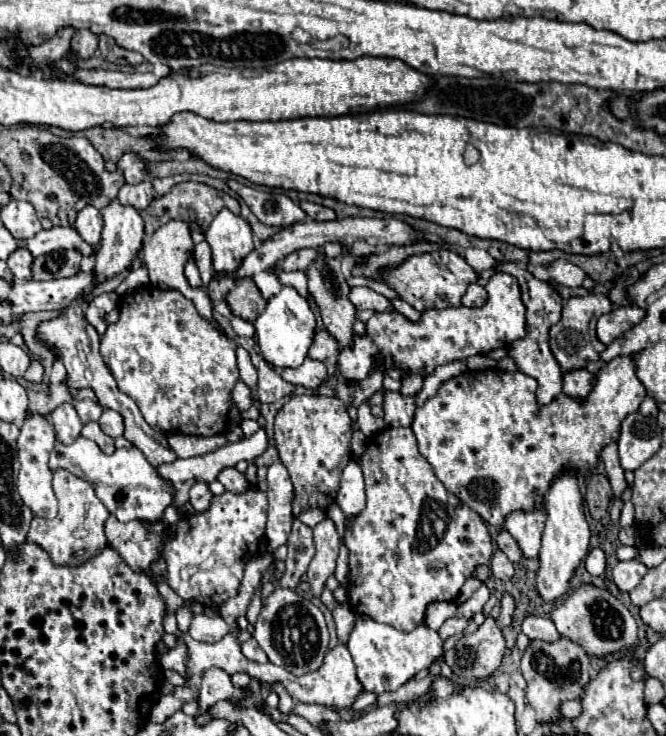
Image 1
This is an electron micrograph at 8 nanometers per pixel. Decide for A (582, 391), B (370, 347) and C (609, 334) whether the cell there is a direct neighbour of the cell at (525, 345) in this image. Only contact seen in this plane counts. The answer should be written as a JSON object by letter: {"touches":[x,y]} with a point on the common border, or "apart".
{"A":{"touches":[562,383]},"B":{"touches":[523,303]},"C":"apart"}

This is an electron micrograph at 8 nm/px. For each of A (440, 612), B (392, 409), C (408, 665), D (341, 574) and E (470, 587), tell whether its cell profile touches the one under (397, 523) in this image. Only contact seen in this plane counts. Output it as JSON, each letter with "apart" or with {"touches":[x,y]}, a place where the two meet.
{"A":{"touches":[434,601]},"B":{"touches":[398,427]},"C":{"touches":[388,623]},"D":{"touches":[348,560]},"E":{"touches":[462,585]}}

